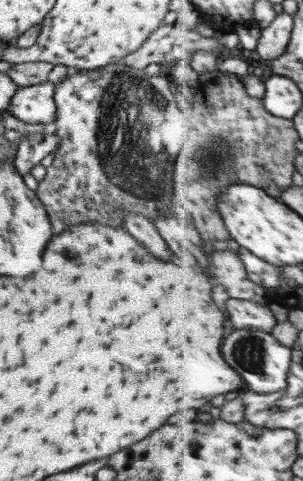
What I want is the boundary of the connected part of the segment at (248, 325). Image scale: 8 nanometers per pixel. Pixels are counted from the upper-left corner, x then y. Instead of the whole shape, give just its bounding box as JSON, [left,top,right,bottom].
[227,299,277,335]

